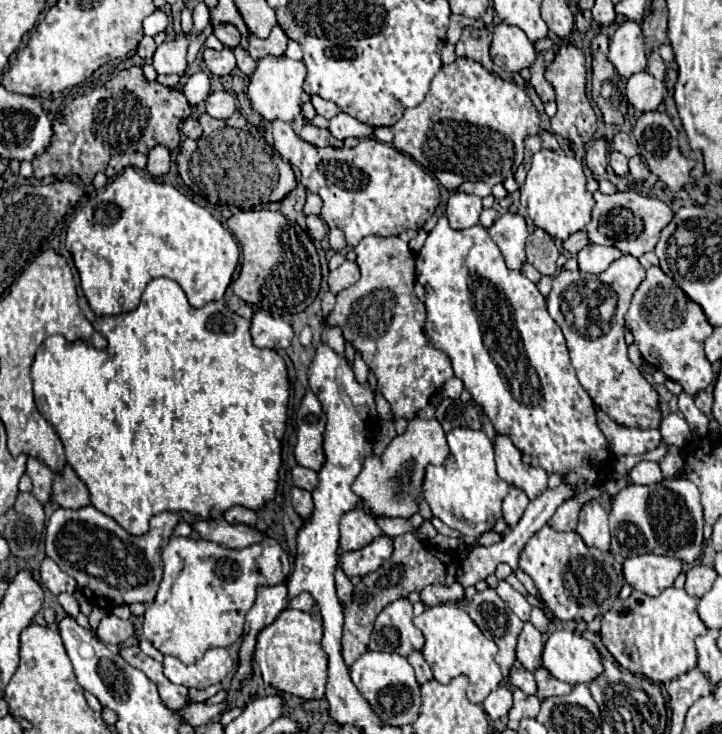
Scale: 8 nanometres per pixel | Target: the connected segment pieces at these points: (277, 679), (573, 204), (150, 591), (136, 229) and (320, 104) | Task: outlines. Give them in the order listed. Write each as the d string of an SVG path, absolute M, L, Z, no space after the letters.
M284 609L274 623L258 633L254 663L260 669L264 683L270 683L276 691L298 695L304 699L322 699L326 689L328 655L322 645L322 619L298 609Z
M542 149L534 153L532 167L520 187L520 203L528 211L532 223L544 229L556 239L566 239L568 235L582 231L590 221L590 211L594 207L592 193L586 189L586 177L582 163L564 153Z
M86 505L80 509L56 509L52 517L48 519L46 527L46 555L60 565L70 577L76 579L78 589L86 595L86 599L96 607L116 607L116 605L132 605L132 603L144 603L150 605L154 601L156 589L162 581L162 549L168 545L168 539L178 525L180 515L166 511L160 515L154 515L150 519L150 531L146 535L130 535L124 531L112 517L100 513L96 507Z
M134 167L124 169L110 185L98 191L98 195L78 211L68 227L66 247L74 257L82 291L96 315L132 311L138 305L146 285L156 277L174 279L186 293L192 307L204 307L210 301L222 299L240 261L238 241L212 213L182 195L176 187L142 177Z
M316 95L312 97L312 105L314 105L316 113L322 115L322 117L326 117L326 119L332 119L338 113L338 107L332 101L324 101L322 97L316 97Z

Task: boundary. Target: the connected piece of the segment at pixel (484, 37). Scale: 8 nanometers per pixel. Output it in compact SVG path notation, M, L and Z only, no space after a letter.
M466 27L462 31L460 41L456 43L456 55L458 57L470 57L474 61L478 61L484 69L492 71L494 63L490 59L490 43L492 43L492 33L488 29L474 29L474 27Z

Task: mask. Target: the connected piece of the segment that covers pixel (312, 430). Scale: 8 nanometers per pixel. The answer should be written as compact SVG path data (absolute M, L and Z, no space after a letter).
M306 391L300 409L296 413L298 441L294 447L294 457L302 467L318 471L324 465L322 451L322 433L326 427L326 417L320 407L320 401L312 391Z

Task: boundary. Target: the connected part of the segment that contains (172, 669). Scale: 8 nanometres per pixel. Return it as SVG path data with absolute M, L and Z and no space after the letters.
M222 647L208 649L204 657L192 665L184 665L178 657L172 655L166 655L162 663L164 663L164 675L172 683L194 689L206 689L214 683L220 683L232 671L234 665L230 653Z

